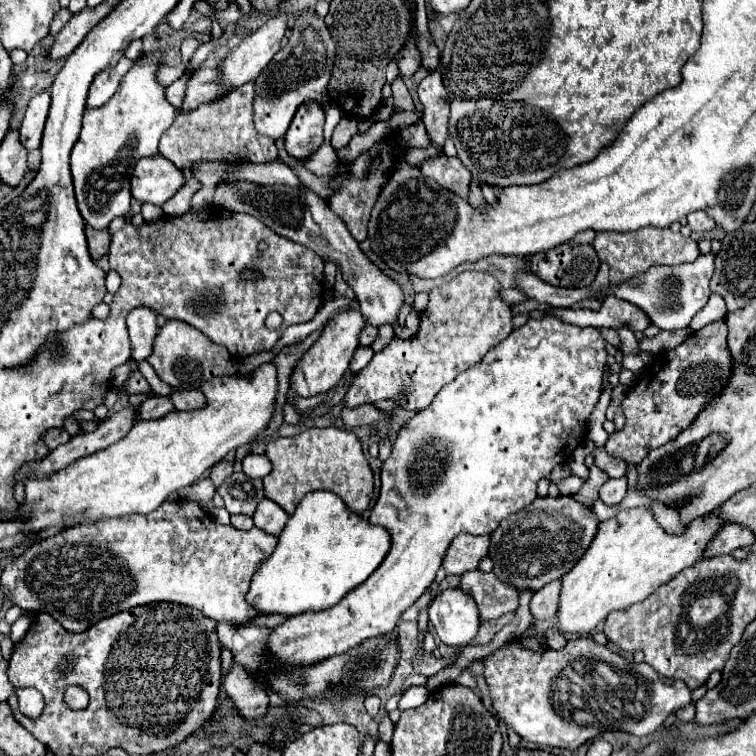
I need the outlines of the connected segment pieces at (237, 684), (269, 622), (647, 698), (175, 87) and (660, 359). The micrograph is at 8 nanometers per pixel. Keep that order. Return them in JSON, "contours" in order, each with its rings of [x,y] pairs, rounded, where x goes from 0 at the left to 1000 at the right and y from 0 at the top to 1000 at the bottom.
{"contours":[[[[307,880],[294,909],[310,925],[310,933],[320,948],[344,951],[354,943],[354,917],[339,909],[333,896],[317,880]]],[[[345,813],[339,820],[333,821],[328,827],[339,827],[344,829],[357,829],[358,832],[369,828],[381,819],[376,813]]],[[[783,843],[754,845],[749,856],[717,864],[693,858],[683,845],[669,848],[651,866],[638,872],[640,898],[648,911],[651,933],[669,962],[685,967],[696,980],[743,991],[765,991],[775,980],[786,978],[799,967],[825,967],[841,975],[865,970],[878,951],[899,935],[915,930],[913,911],[899,898],[876,898],[857,877],[839,877],[833,869],[812,864],[804,853],[791,853]]],[[[243,99],[243,102],[238,102],[235,107],[230,107],[228,112],[220,115],[220,131],[222,131],[222,136],[228,136],[230,142],[238,142],[238,136],[241,136],[246,104],[251,104],[251,99]]],[[[950,422],[915,440],[894,462],[884,462],[865,472],[862,483],[857,483],[857,488],[841,499],[839,509],[831,515],[823,530],[828,567],[804,578],[804,602],[844,615],[862,594],[881,589],[918,560],[921,549],[931,544],[937,530],[944,528],[968,499],[968,472],[960,443],[960,425]]]]}

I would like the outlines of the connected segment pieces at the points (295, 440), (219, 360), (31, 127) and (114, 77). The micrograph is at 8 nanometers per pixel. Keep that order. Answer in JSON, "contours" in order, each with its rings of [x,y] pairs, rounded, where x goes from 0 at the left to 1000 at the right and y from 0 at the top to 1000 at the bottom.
{"contours":[[[[405,567],[394,578],[368,578],[354,586],[352,604],[360,610],[362,620],[349,631],[349,655],[368,665],[381,681],[386,681],[405,652],[418,647],[444,652],[471,679],[481,679],[489,668],[495,649],[492,620],[474,578],[458,567]]],[[[233,422],[220,425],[220,430],[209,438],[196,480],[204,485],[204,491],[217,507],[233,515],[265,512],[270,504],[278,504],[286,496],[312,496],[312,478],[304,480],[304,470],[296,459],[278,454],[254,430],[238,427]]],[[[56,120],[53,126],[42,128],[37,142],[34,142],[32,160],[29,160],[29,168],[26,168],[26,189],[37,200],[53,194],[63,144],[66,144],[66,123],[63,120]]],[[[161,75],[156,81],[153,89],[146,89],[146,91],[138,91],[135,97],[130,97],[119,112],[119,123],[116,123],[116,134],[114,134],[114,142],[122,144],[122,142],[135,142],[146,134],[146,128],[153,123],[156,118],[156,110],[159,104],[164,102],[167,94],[172,94],[172,89],[177,89],[177,83],[183,83],[183,78],[169,78],[169,75]]]]}

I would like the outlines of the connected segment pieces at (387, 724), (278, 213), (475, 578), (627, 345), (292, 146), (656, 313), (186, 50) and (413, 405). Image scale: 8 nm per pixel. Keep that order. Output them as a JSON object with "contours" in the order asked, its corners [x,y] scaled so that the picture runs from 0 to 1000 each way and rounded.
{"contours":[[[[511,946],[505,954],[503,954],[503,964],[500,964],[500,975],[511,983],[516,983],[516,975],[519,975],[519,967],[521,967],[521,956],[516,954],[516,948]]],[[[310,239],[286,245],[283,271],[299,274],[310,282],[328,282],[354,298],[362,308],[399,321],[418,332],[431,345],[444,348],[452,356],[455,372],[468,382],[471,396],[476,401],[476,414],[481,425],[500,433],[505,427],[519,427],[526,422],[526,411],[534,401],[532,382],[526,374],[513,369],[474,327],[471,316],[458,303],[455,292],[434,274],[434,269],[405,247],[378,247],[378,245],[341,245],[331,239]]],[[[622,755],[614,761],[614,776],[630,792],[638,821],[651,821],[672,808],[685,806],[683,776],[675,771],[661,771],[653,758]]],[[[821,433],[816,439],[821,448],[821,463],[827,470],[847,466],[840,442],[835,435]]],[[[415,134],[397,139],[376,179],[378,202],[392,210],[405,210],[415,200],[421,200],[423,192],[429,189],[426,168],[429,168],[426,142]]],[[[937,335],[926,337],[915,348],[899,348],[894,353],[860,353],[857,358],[852,358],[852,364],[831,369],[831,374],[820,374],[820,380],[810,380],[810,374],[804,374],[802,385],[791,390],[812,390],[817,396],[833,398],[841,406],[847,406],[857,417],[860,427],[868,430],[870,435],[894,438],[910,433],[915,419],[934,403],[939,390],[937,374],[942,369],[942,361],[944,361],[944,337]]],[[[250,49],[245,52],[239,60],[239,70],[241,70],[241,83],[243,87],[249,85],[249,81],[251,81],[251,75],[257,71],[257,67],[267,58],[266,54]]],[[[614,358],[595,374],[574,380],[566,406],[556,414],[550,440],[540,448],[521,443],[503,467],[495,467],[492,478],[466,504],[455,536],[476,538],[481,533],[521,528],[540,544],[563,541],[587,509],[632,480],[640,467],[677,440],[677,403],[661,396],[661,385],[659,369],[635,358]]]]}

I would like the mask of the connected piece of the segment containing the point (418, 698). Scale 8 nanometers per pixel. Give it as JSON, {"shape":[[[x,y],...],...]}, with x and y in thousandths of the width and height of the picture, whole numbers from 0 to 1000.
{"shape":[[[553,906],[553,909],[542,909],[532,925],[529,925],[529,938],[542,938],[542,935],[556,935],[561,927],[566,925],[566,911],[561,906]]]}

